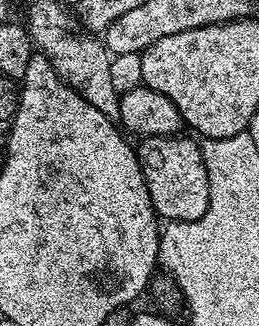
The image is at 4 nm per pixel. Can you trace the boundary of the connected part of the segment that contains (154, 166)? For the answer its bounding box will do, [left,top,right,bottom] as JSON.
[136,134,209,222]

